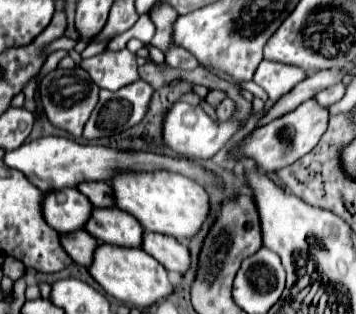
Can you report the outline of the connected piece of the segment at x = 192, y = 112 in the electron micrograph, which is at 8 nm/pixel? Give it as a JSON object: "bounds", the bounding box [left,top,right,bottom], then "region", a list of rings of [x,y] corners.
{"bounds":[163,101,241,159],"region":[[[179,101],[179,105],[173,105],[165,117],[165,125],[163,125],[163,133],[165,133],[165,141],[169,143],[171,149],[175,149],[177,153],[195,157],[195,159],[211,159],[241,127],[239,121],[225,121],[225,123],[213,123],[209,119],[209,115],[201,109],[201,107],[193,107],[189,103]]]}

